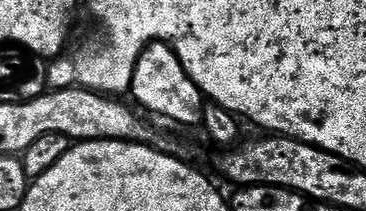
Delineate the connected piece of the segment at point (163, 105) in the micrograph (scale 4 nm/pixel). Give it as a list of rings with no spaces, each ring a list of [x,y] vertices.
[[[155,41],[147,44],[142,54],[135,60],[130,95],[149,112],[173,122],[198,127],[203,123],[205,97],[199,87],[185,73],[170,45]]]

